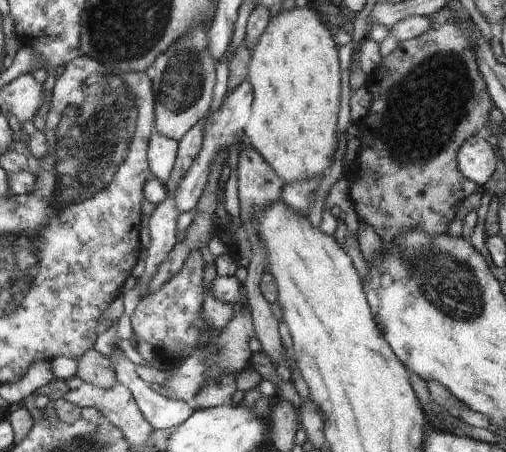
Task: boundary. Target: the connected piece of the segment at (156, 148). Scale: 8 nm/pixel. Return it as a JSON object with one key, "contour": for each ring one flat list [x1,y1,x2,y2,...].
{"contour":[[159,132,153,133,148,141,147,157,153,176,157,176,165,183,174,168,178,142,165,137]]}

